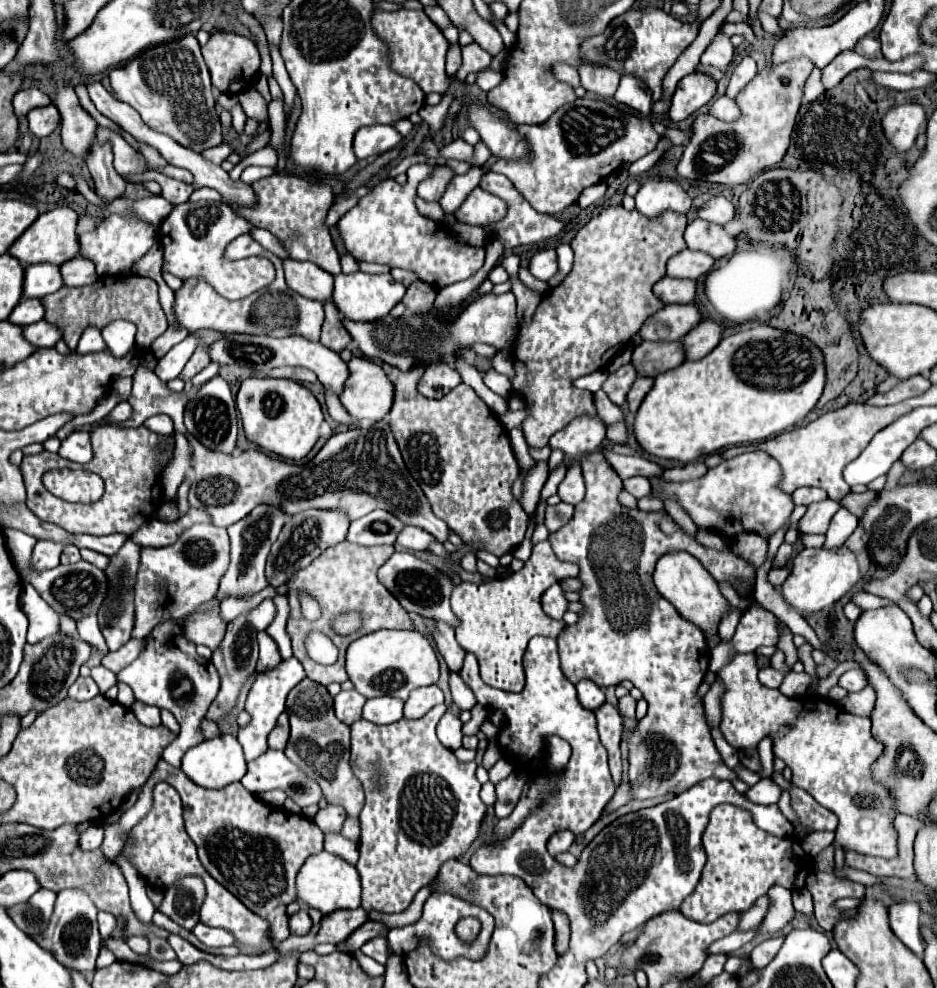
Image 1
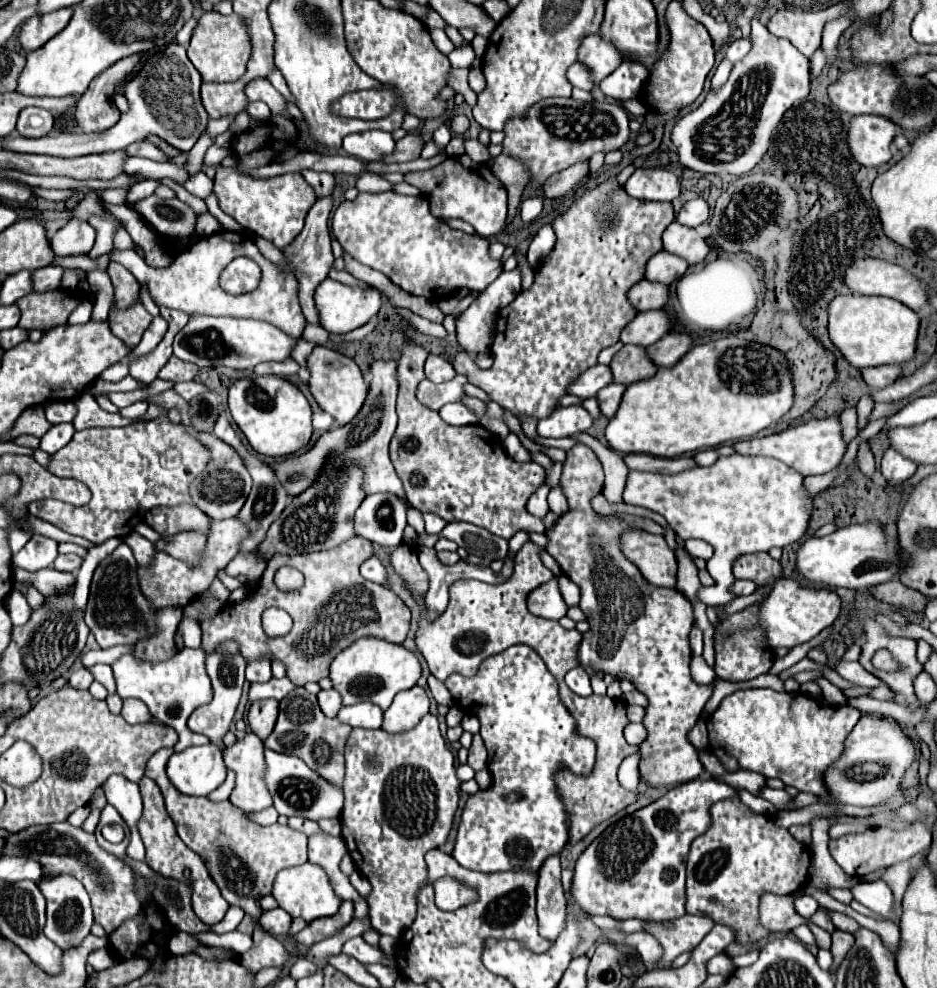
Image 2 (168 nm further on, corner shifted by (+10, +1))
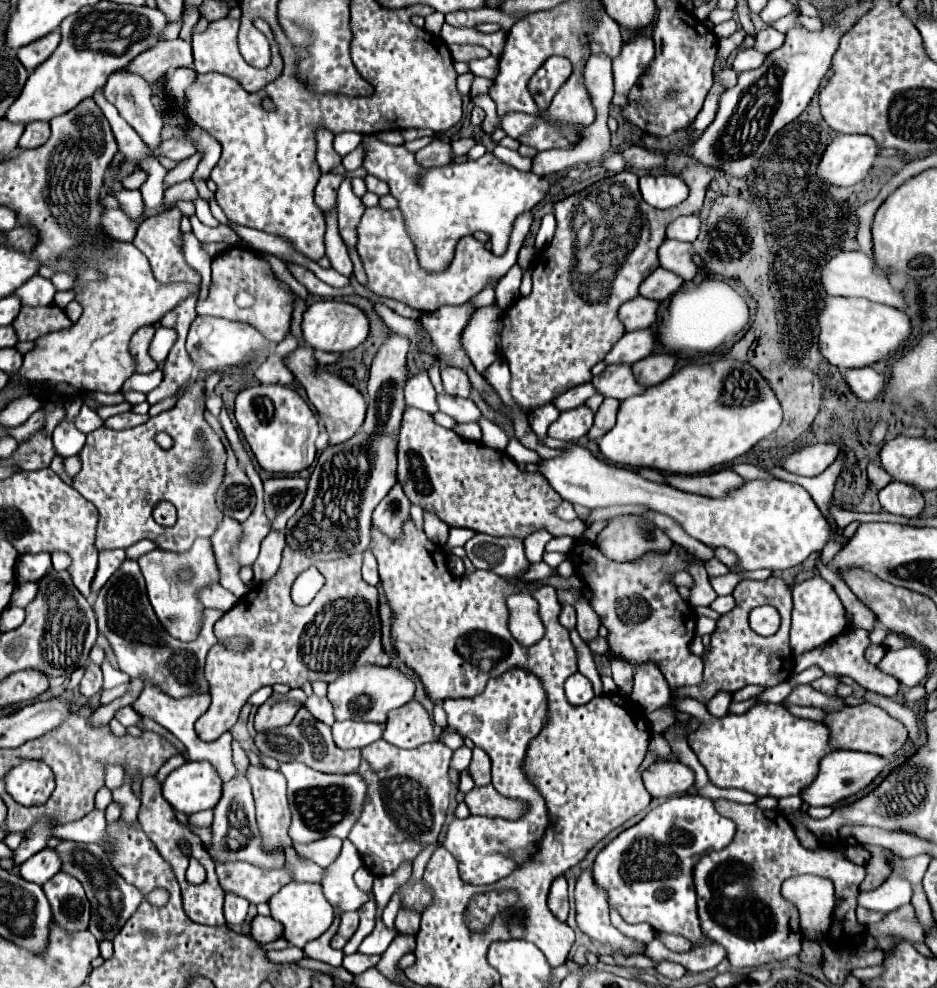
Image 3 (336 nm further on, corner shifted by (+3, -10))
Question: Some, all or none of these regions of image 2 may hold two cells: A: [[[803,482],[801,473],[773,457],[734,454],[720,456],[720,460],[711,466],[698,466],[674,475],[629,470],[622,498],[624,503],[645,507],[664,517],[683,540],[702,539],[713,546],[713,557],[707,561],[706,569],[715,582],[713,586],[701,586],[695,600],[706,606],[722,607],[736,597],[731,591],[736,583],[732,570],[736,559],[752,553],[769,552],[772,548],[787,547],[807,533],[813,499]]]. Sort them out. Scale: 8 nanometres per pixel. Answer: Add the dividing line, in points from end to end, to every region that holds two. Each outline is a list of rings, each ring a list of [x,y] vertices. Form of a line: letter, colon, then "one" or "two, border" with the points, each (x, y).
A: one

